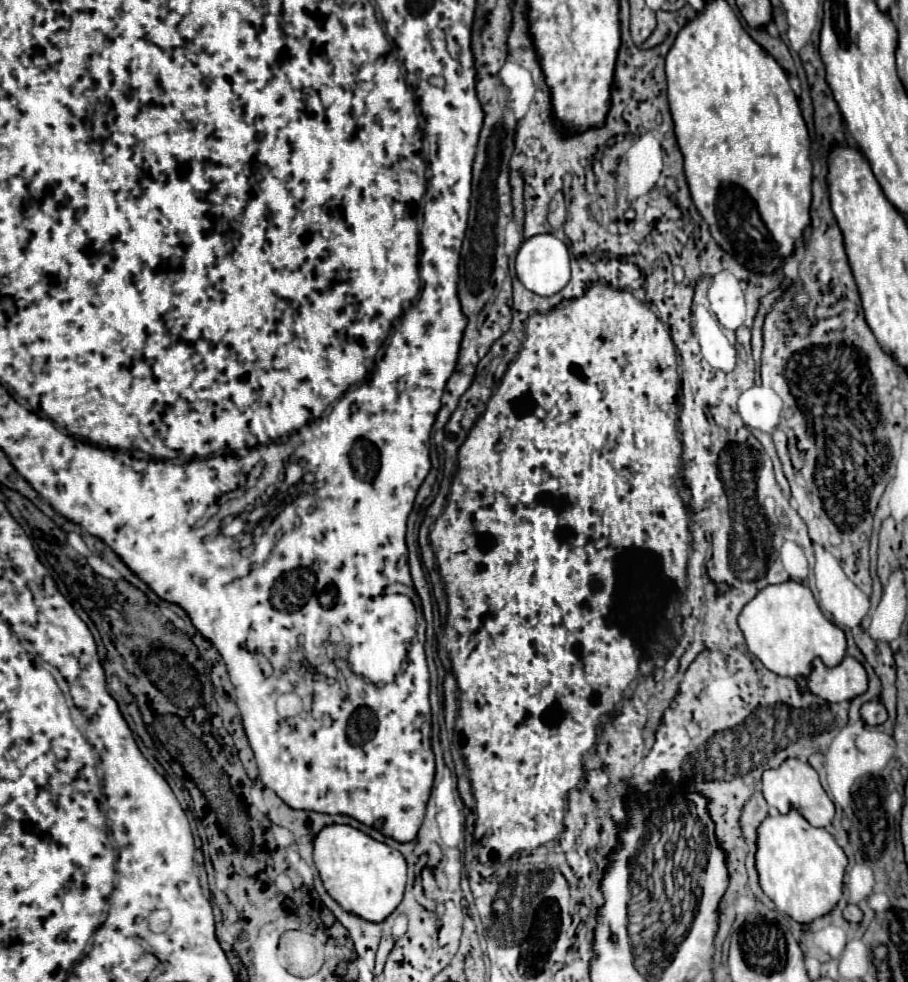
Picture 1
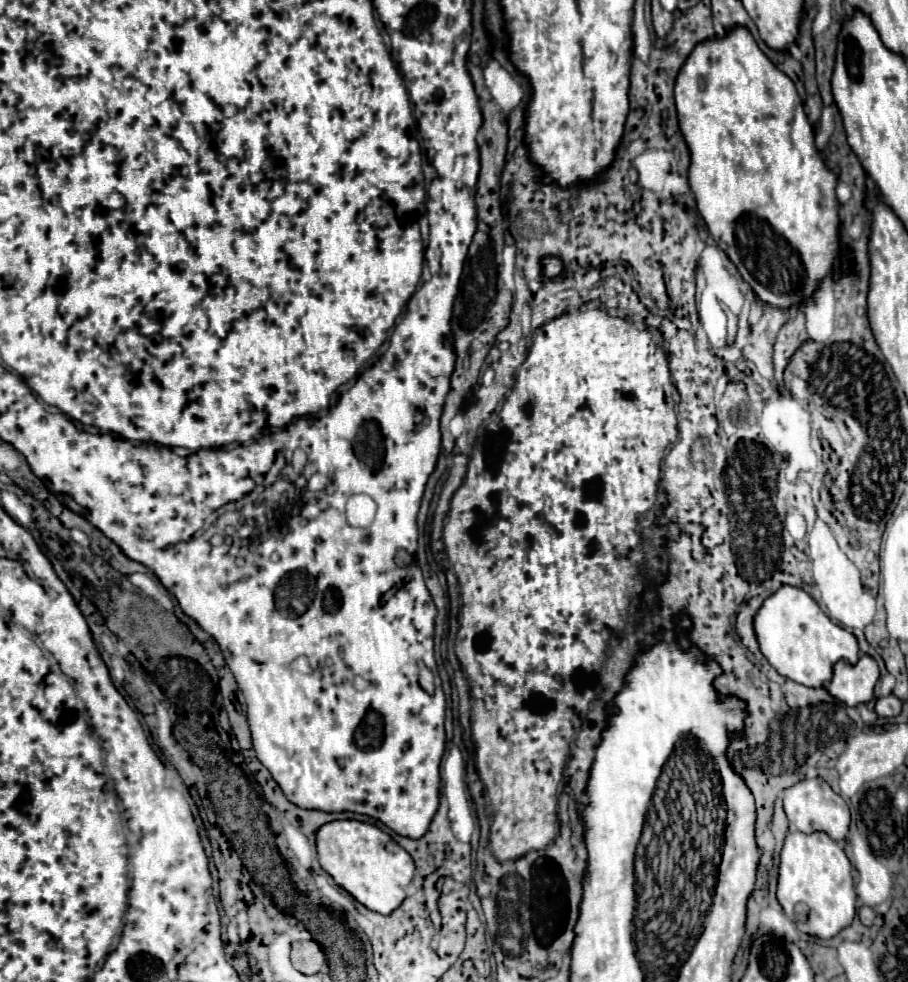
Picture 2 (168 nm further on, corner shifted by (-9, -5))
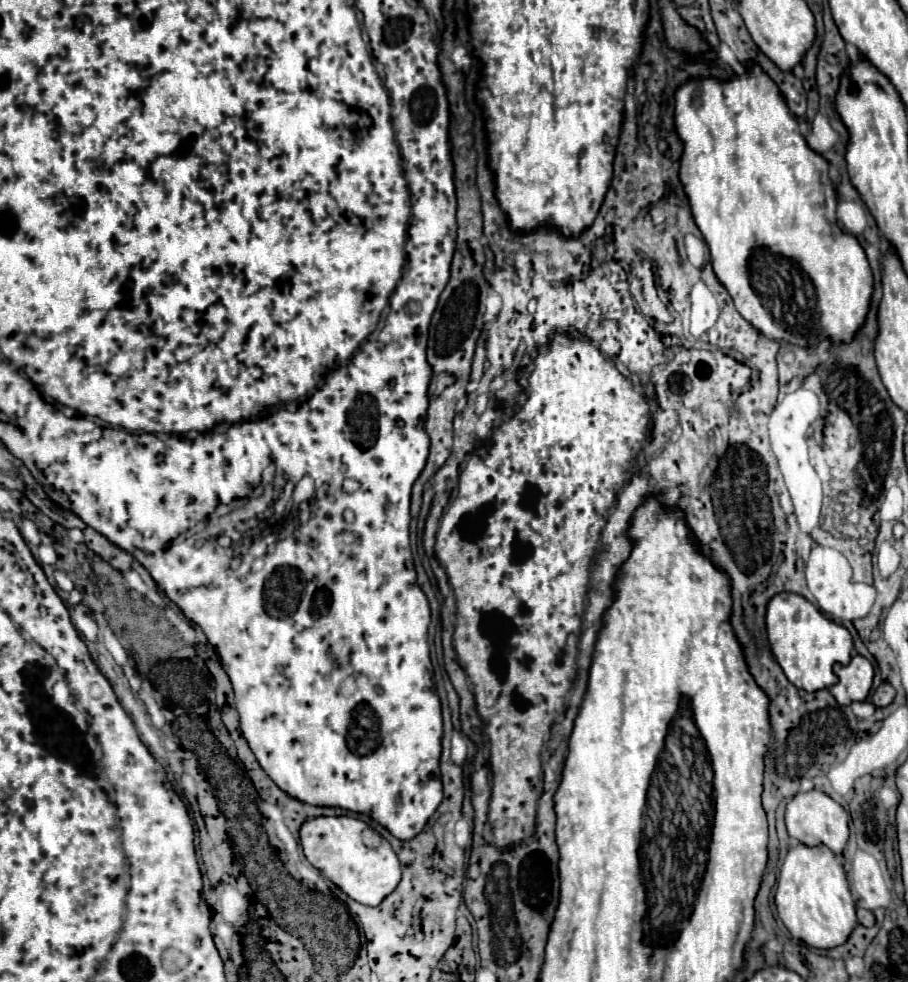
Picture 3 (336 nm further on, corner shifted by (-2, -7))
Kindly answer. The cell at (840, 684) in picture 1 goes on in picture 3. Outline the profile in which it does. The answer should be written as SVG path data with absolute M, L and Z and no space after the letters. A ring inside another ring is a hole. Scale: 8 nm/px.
M853 656L847 666L835 664L833 672L837 674L839 682L829 688L835 700L841 706L849 706L851 702L863 702L869 696L873 684L873 666L863 656Z

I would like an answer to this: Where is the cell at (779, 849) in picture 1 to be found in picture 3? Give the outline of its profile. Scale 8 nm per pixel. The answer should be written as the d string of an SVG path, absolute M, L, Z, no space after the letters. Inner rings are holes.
M793 844L789 848L789 852L783 860L783 866L781 866L779 880L777 880L775 906L777 906L779 918L783 920L783 924L791 932L791 936L797 940L803 940L805 944L809 944L813 948L835 948L835 946L843 944L857 924L855 900L849 892L845 870L843 870L841 862L837 860L837 856L827 846L809 848L805 844Z

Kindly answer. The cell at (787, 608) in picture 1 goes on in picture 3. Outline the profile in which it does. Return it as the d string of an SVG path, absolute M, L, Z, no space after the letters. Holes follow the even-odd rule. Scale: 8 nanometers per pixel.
M781 592L773 596L767 604L765 628L771 654L785 672L787 680L801 690L817 692L821 688L833 686L837 682L833 664L851 660L853 640L849 630L825 618L809 600L799 594Z

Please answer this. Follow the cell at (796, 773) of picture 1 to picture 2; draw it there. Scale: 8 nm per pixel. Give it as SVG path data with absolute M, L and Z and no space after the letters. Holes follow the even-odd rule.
M802 780L784 792L784 812L788 820L796 826L796 830L804 834L812 832L826 832L832 840L840 842L846 840L848 826L850 826L850 810L848 804L822 780Z

